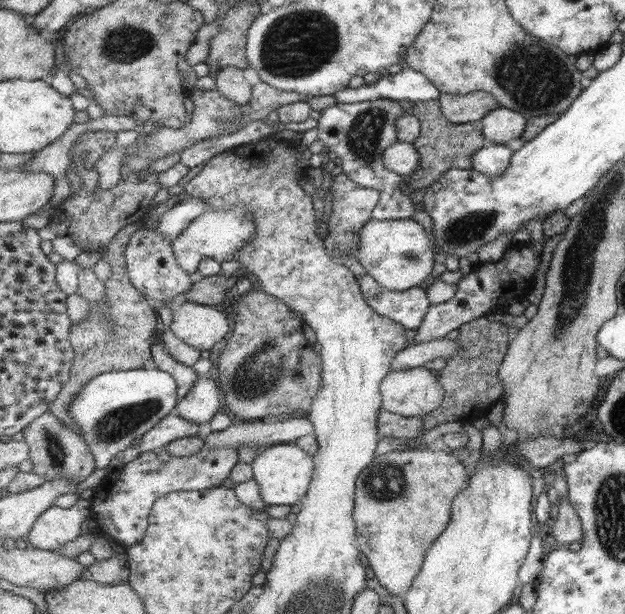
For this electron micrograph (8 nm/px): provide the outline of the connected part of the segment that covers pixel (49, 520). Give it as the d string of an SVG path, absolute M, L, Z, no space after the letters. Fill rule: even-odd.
M79 499L70 509L51 507L39 518L27 538L37 549L52 550L69 545L81 536L81 523L92 515L92 502Z

